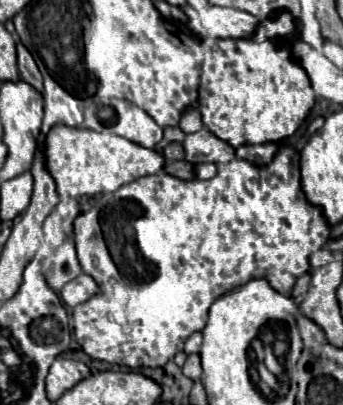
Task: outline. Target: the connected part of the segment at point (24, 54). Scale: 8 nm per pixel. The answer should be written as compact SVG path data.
M18 43L16 47L18 47L18 71L20 71L20 77L26 83L30 83L32 87L36 87L38 91L42 91L42 75L38 71L38 67L36 67L30 51L22 43Z

